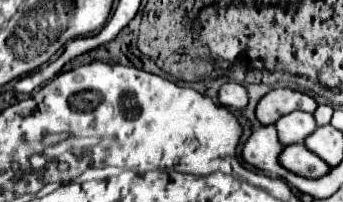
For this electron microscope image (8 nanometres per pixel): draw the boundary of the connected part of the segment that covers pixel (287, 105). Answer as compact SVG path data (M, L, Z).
M276 88L260 100L260 104L256 108L256 118L260 120L260 124L268 126L268 124L274 124L284 114L290 114L294 110L302 110L302 112L312 114L316 106L318 106L316 100L310 98L308 94L294 92L288 88Z

